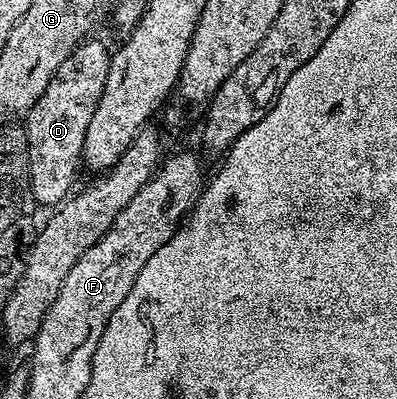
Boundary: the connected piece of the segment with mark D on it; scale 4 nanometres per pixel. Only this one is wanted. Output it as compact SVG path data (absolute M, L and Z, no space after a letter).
M90 40L80 41L26 114L30 187L36 203L45 201L51 207L59 206L73 192L76 172L82 169L86 127L90 127L94 107L98 107L98 99L102 99L110 60L110 49L100 41Z

